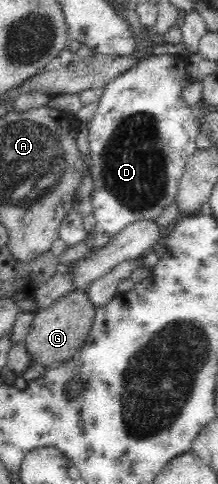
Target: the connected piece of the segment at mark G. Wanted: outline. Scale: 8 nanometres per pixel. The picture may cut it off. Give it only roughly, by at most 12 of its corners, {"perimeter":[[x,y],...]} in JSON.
{"perimeter":[[72,289],[33,317],[25,347],[54,367],[85,345],[97,307]]}

